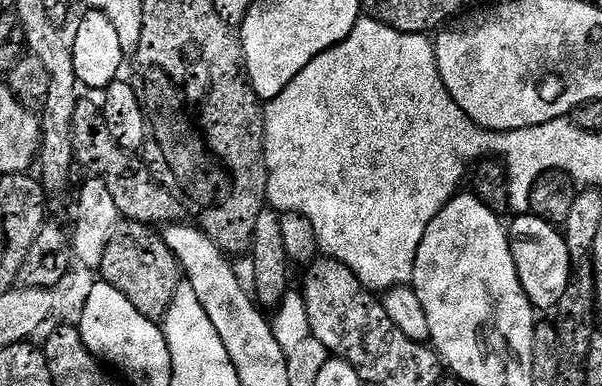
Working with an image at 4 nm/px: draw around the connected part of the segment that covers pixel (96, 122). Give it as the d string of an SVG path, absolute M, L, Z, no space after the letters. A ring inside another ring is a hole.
M78 99L71 122L73 131L73 154L78 165L86 164L96 179L102 180L115 201L118 213L126 221L133 221L150 226L166 226L186 219L187 213L181 203L153 179L149 166L140 155L125 152L111 138L111 130L107 130L105 115L101 113L100 103L95 99Z

